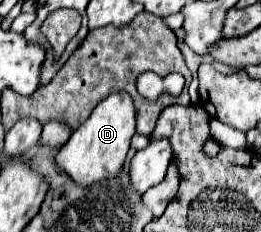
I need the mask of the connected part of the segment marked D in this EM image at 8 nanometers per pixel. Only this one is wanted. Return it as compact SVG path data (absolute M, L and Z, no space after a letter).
M115 92L97 104L93 114L71 134L69 142L57 154L57 166L67 172L79 186L91 186L95 182L117 176L123 168L125 156L131 148L135 134L135 106L127 92Z

